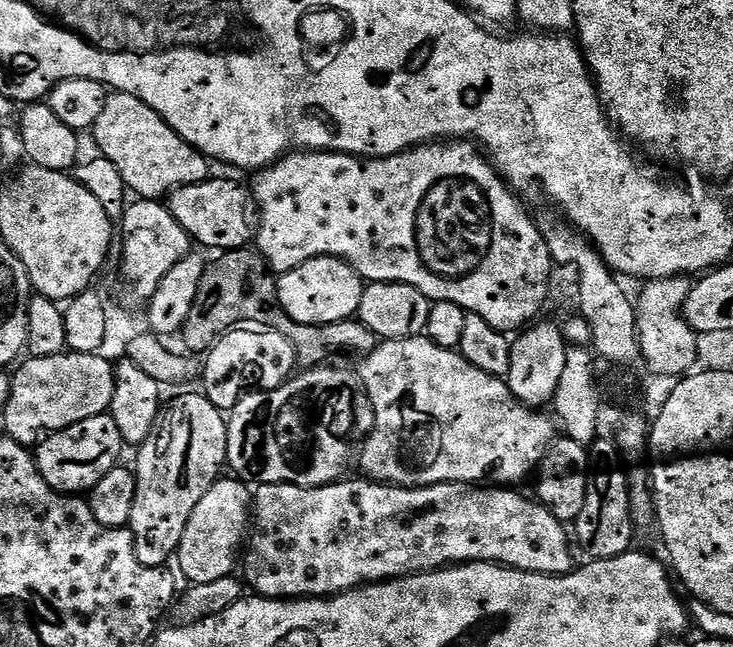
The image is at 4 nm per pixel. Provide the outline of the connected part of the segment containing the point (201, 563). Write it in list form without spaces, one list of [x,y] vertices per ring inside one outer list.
[[[221,478],[212,485],[191,512],[186,530],[183,531],[177,556],[182,565],[182,572],[186,574],[189,583],[214,582],[215,579],[224,578],[233,573],[232,568],[235,560],[237,563],[250,522],[252,494],[243,481],[231,479]]]

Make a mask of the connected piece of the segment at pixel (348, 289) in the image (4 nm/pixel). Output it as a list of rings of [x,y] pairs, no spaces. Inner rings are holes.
[[[315,256],[289,272],[279,273],[276,289],[282,310],[299,324],[333,324],[359,313],[366,284],[339,256]]]

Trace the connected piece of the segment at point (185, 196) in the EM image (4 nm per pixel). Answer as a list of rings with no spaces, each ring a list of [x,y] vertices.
[[[209,178],[175,188],[168,193],[166,203],[170,214],[174,214],[174,222],[178,222],[178,226],[182,226],[182,230],[186,230],[201,249],[216,248],[217,253],[231,252],[233,248],[247,248],[253,243],[254,212],[250,207],[250,192],[245,185],[243,188],[232,180]]]

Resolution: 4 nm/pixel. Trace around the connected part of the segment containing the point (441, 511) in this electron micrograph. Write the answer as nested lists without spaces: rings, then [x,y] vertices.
[[[341,478],[335,484],[327,484],[321,488],[303,488],[297,484],[262,484],[255,489],[254,492],[254,523],[250,528],[250,539],[247,541],[246,550],[248,553],[243,553],[242,564],[244,560],[244,576],[247,587],[251,589],[257,596],[263,596],[270,600],[298,600],[301,598],[315,598],[317,596],[336,596],[340,592],[348,592],[351,588],[358,588],[362,584],[379,584],[381,580],[399,580],[401,576],[415,576],[417,572],[434,572],[437,568],[446,568],[458,564],[502,564],[506,568],[517,568],[523,572],[541,572],[544,576],[567,576],[573,571],[574,563],[572,564],[572,548],[570,543],[570,532],[565,525],[561,524],[558,518],[554,518],[554,514],[550,514],[550,510],[546,510],[543,504],[535,499],[527,500],[524,496],[519,496],[516,490],[508,486],[477,486],[476,484],[431,484],[425,488],[397,488],[391,484],[382,484],[367,478],[359,478],[360,480],[348,480],[349,478]]]

